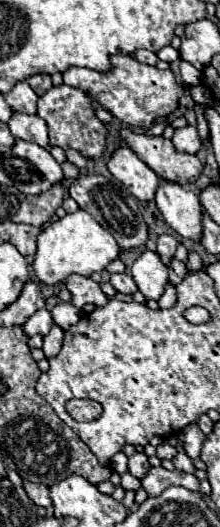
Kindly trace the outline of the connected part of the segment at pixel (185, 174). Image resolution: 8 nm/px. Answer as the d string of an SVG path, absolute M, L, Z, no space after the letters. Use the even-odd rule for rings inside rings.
M119 129L119 137L165 181L191 185L203 171L203 163L197 159L197 155L179 153L171 139L165 139L163 135L153 137L145 133L133 133L131 129Z

